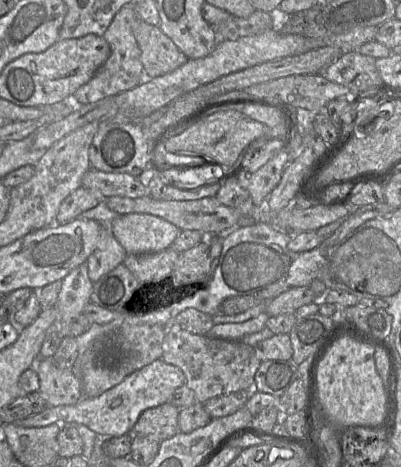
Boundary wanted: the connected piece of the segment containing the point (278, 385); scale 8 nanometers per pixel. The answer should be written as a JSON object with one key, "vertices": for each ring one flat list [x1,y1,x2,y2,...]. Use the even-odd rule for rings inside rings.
{"vertices":[[291,360,262,361,252,392,262,392,281,397,298,378,298,365]]}

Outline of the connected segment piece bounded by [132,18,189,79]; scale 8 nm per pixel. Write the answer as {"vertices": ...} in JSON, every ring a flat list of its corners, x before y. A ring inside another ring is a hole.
{"vertices":[[136,18,132,31,141,50,144,79,170,73,189,60,159,26]]}

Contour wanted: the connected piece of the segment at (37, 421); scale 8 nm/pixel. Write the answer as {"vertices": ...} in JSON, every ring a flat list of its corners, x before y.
{"vertices":[[157,359,97,397,83,397,73,405,49,406,38,414,13,423,27,428,46,427,53,423,83,424,98,437,120,437,131,432,145,410,170,402,175,390,185,382,185,375,178,367]]}

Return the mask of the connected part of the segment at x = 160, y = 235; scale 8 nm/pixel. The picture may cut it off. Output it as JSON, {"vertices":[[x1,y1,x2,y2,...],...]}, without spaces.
{"vertices":[[150,214,119,215,110,232,127,254,156,253,172,247,181,230,174,224]]}

